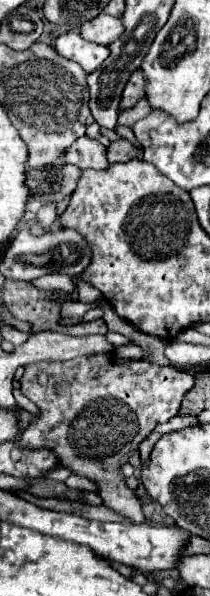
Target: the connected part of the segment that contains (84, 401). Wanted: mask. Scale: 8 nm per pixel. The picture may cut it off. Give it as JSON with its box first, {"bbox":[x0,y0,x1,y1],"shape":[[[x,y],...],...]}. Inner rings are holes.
{"bbox":[17,352,193,524],"shape":[[[113,352],[81,356],[69,362],[27,364],[21,392],[37,404],[39,414],[29,422],[17,444],[55,452],[59,466],[89,478],[97,486],[97,496],[107,508],[133,524],[145,524],[141,500],[125,484],[121,466],[157,424],[177,416],[183,392],[191,384],[193,376],[187,372],[143,360],[125,360]]]}

